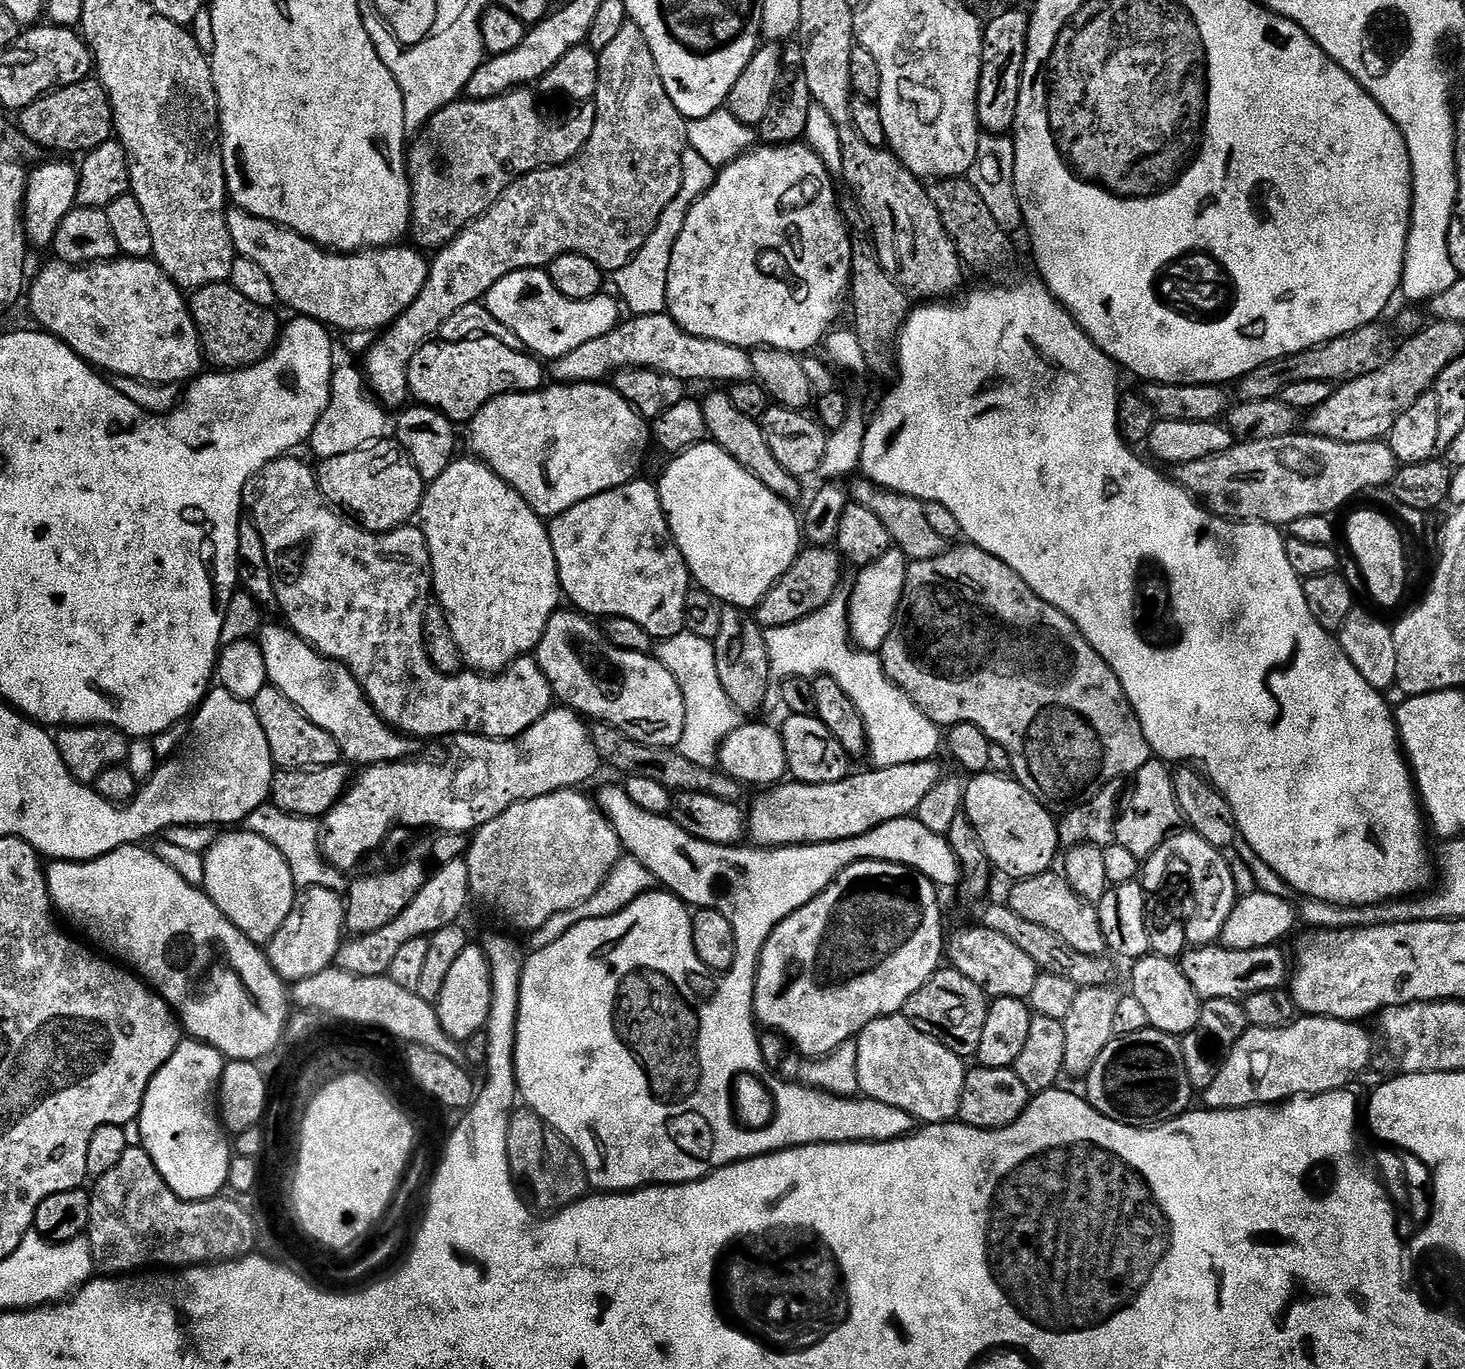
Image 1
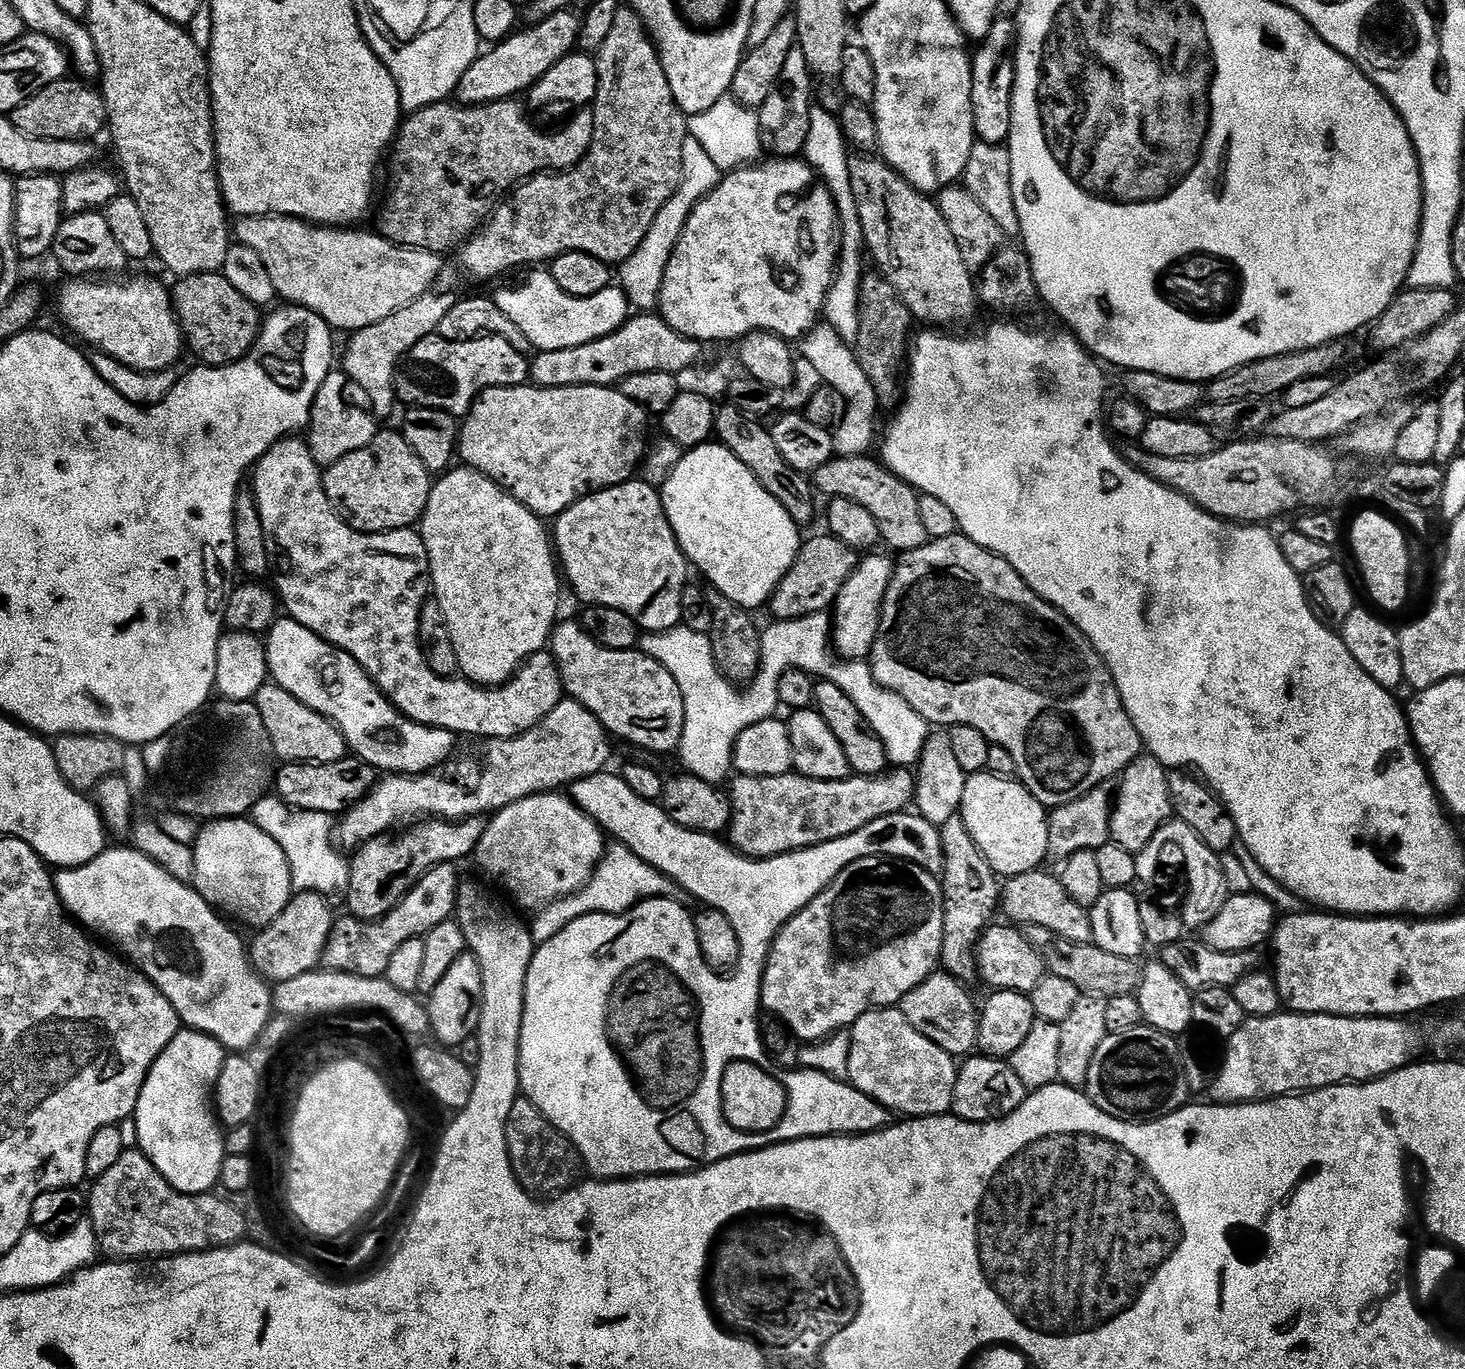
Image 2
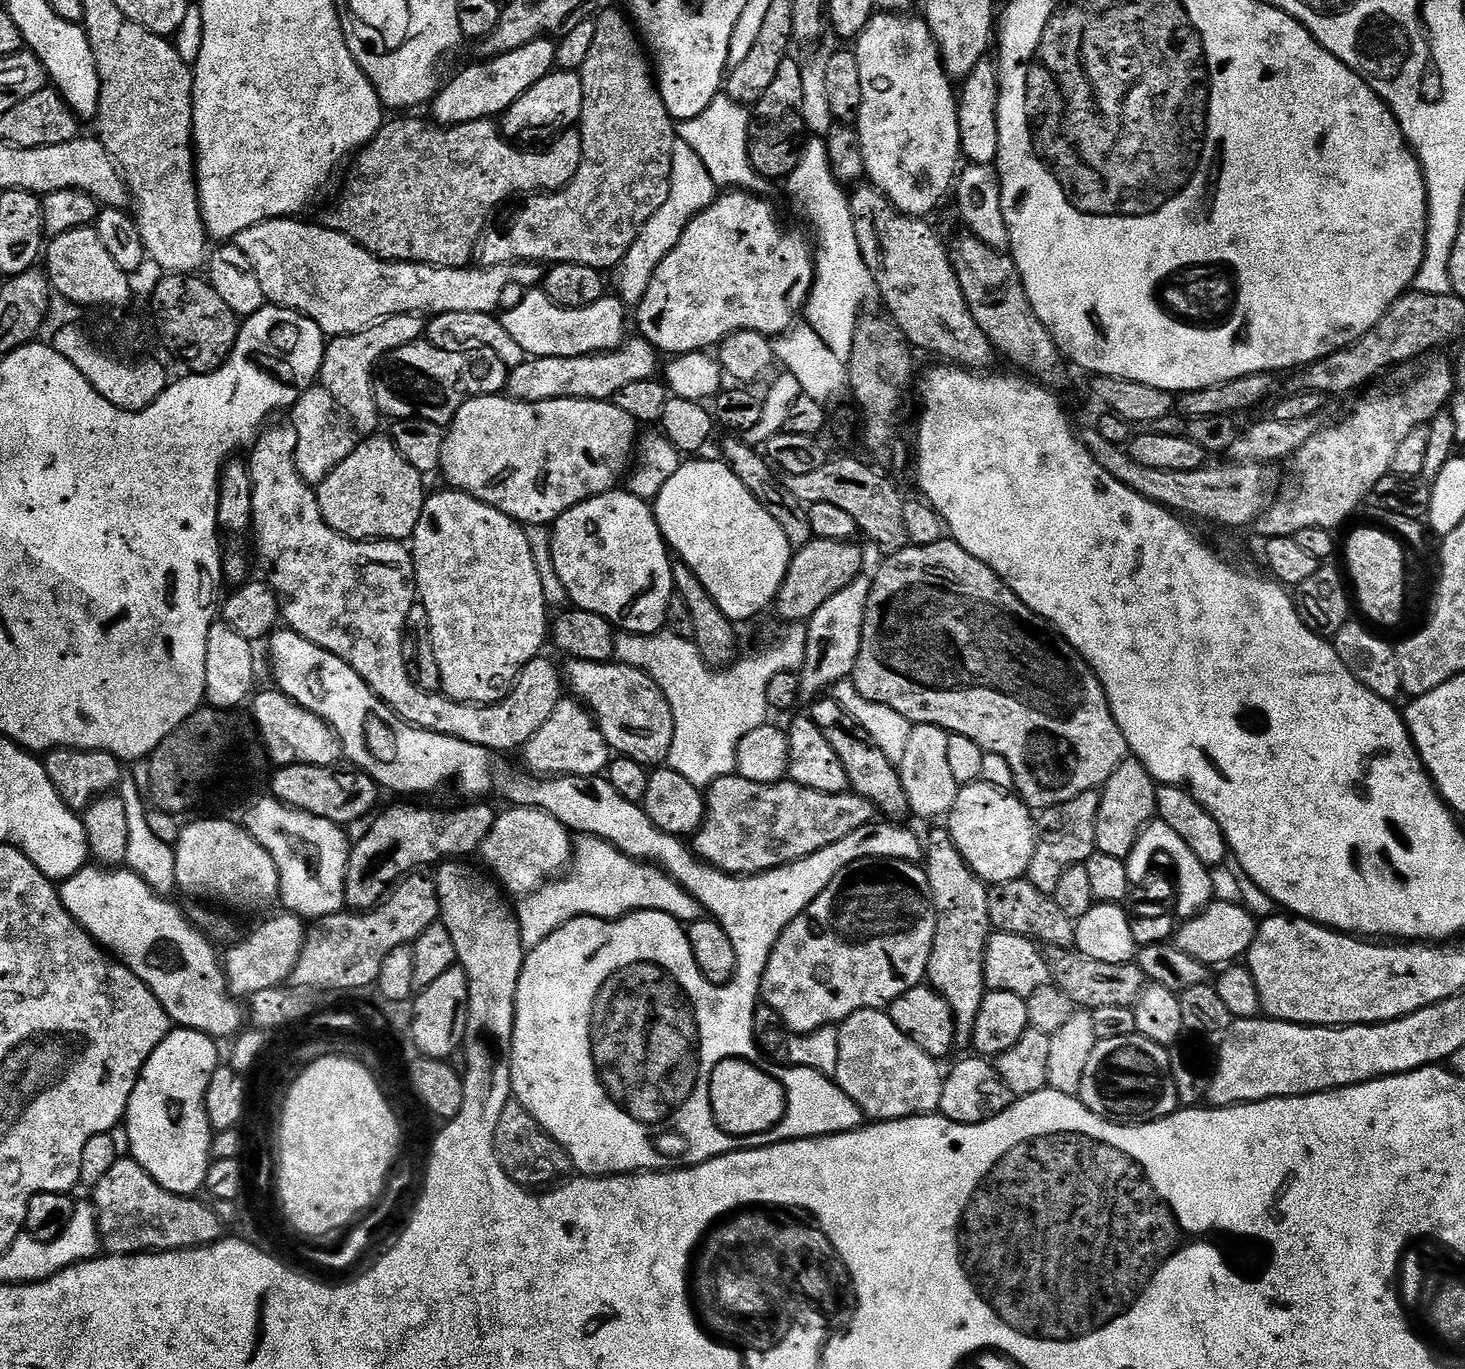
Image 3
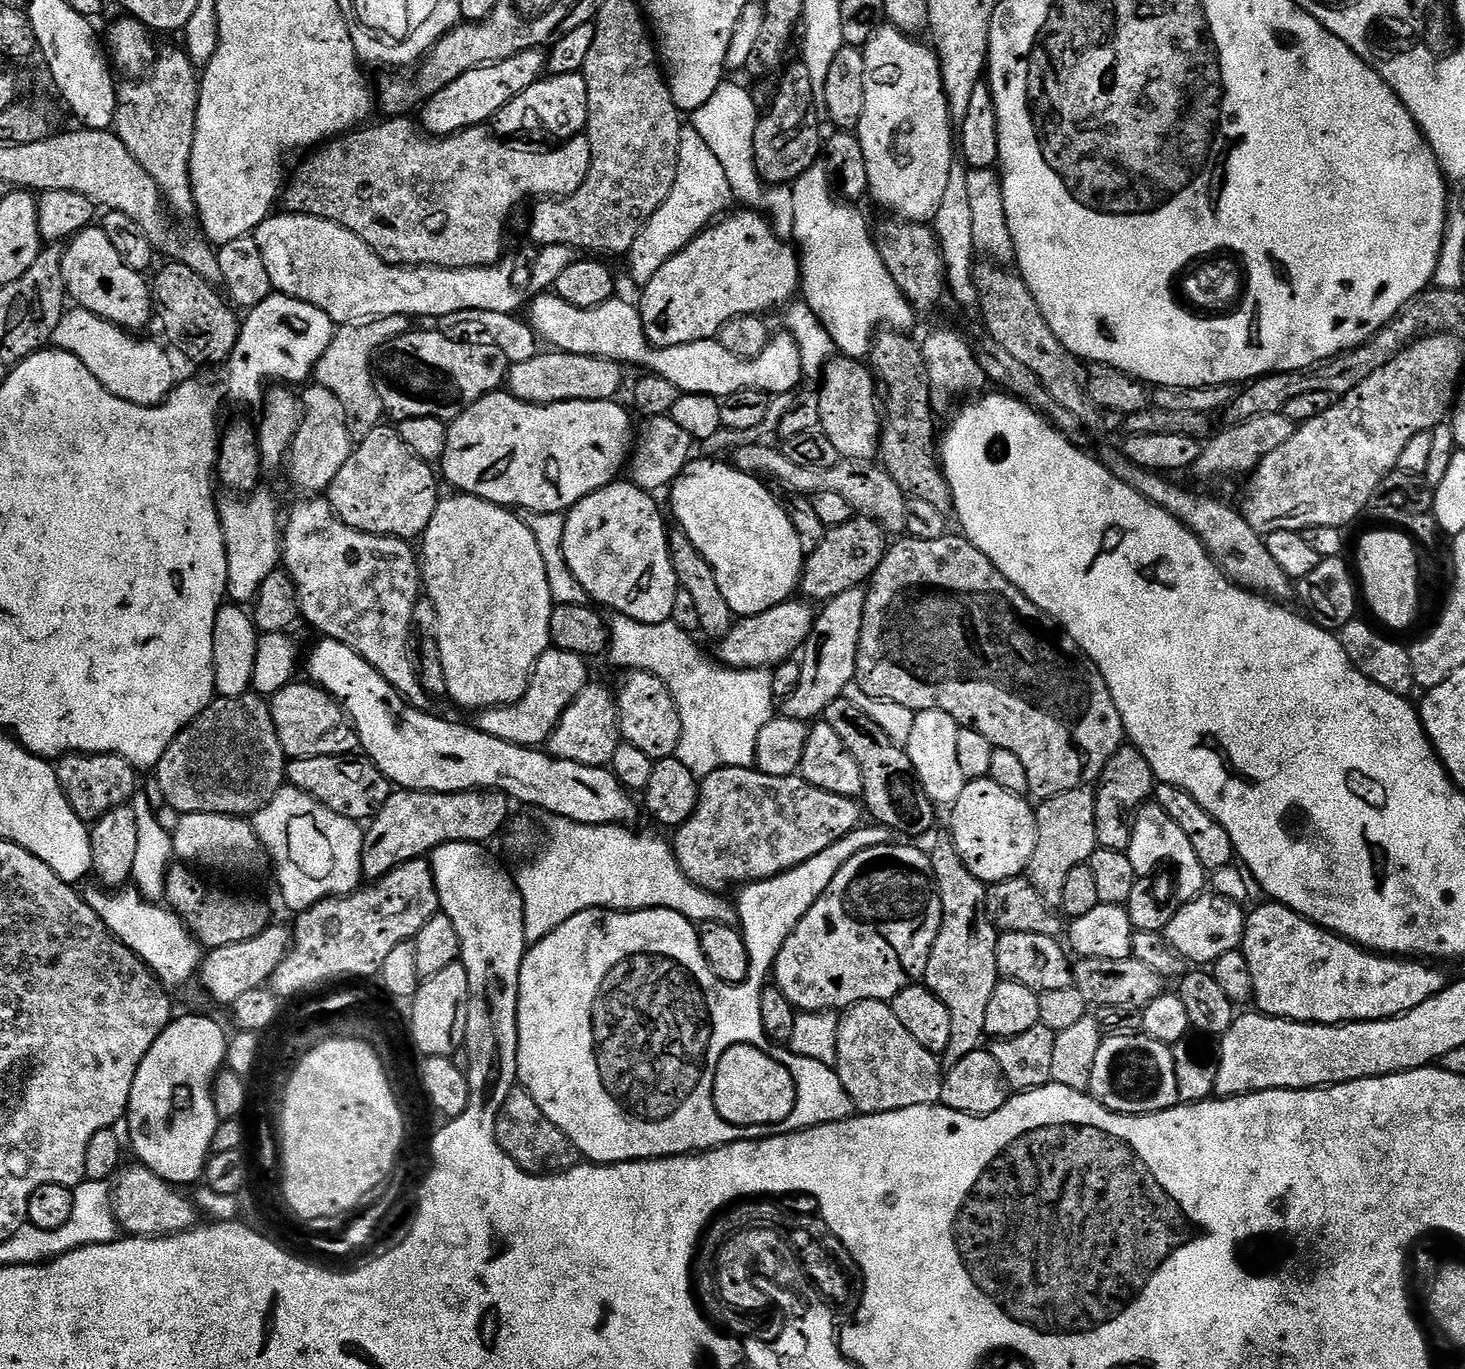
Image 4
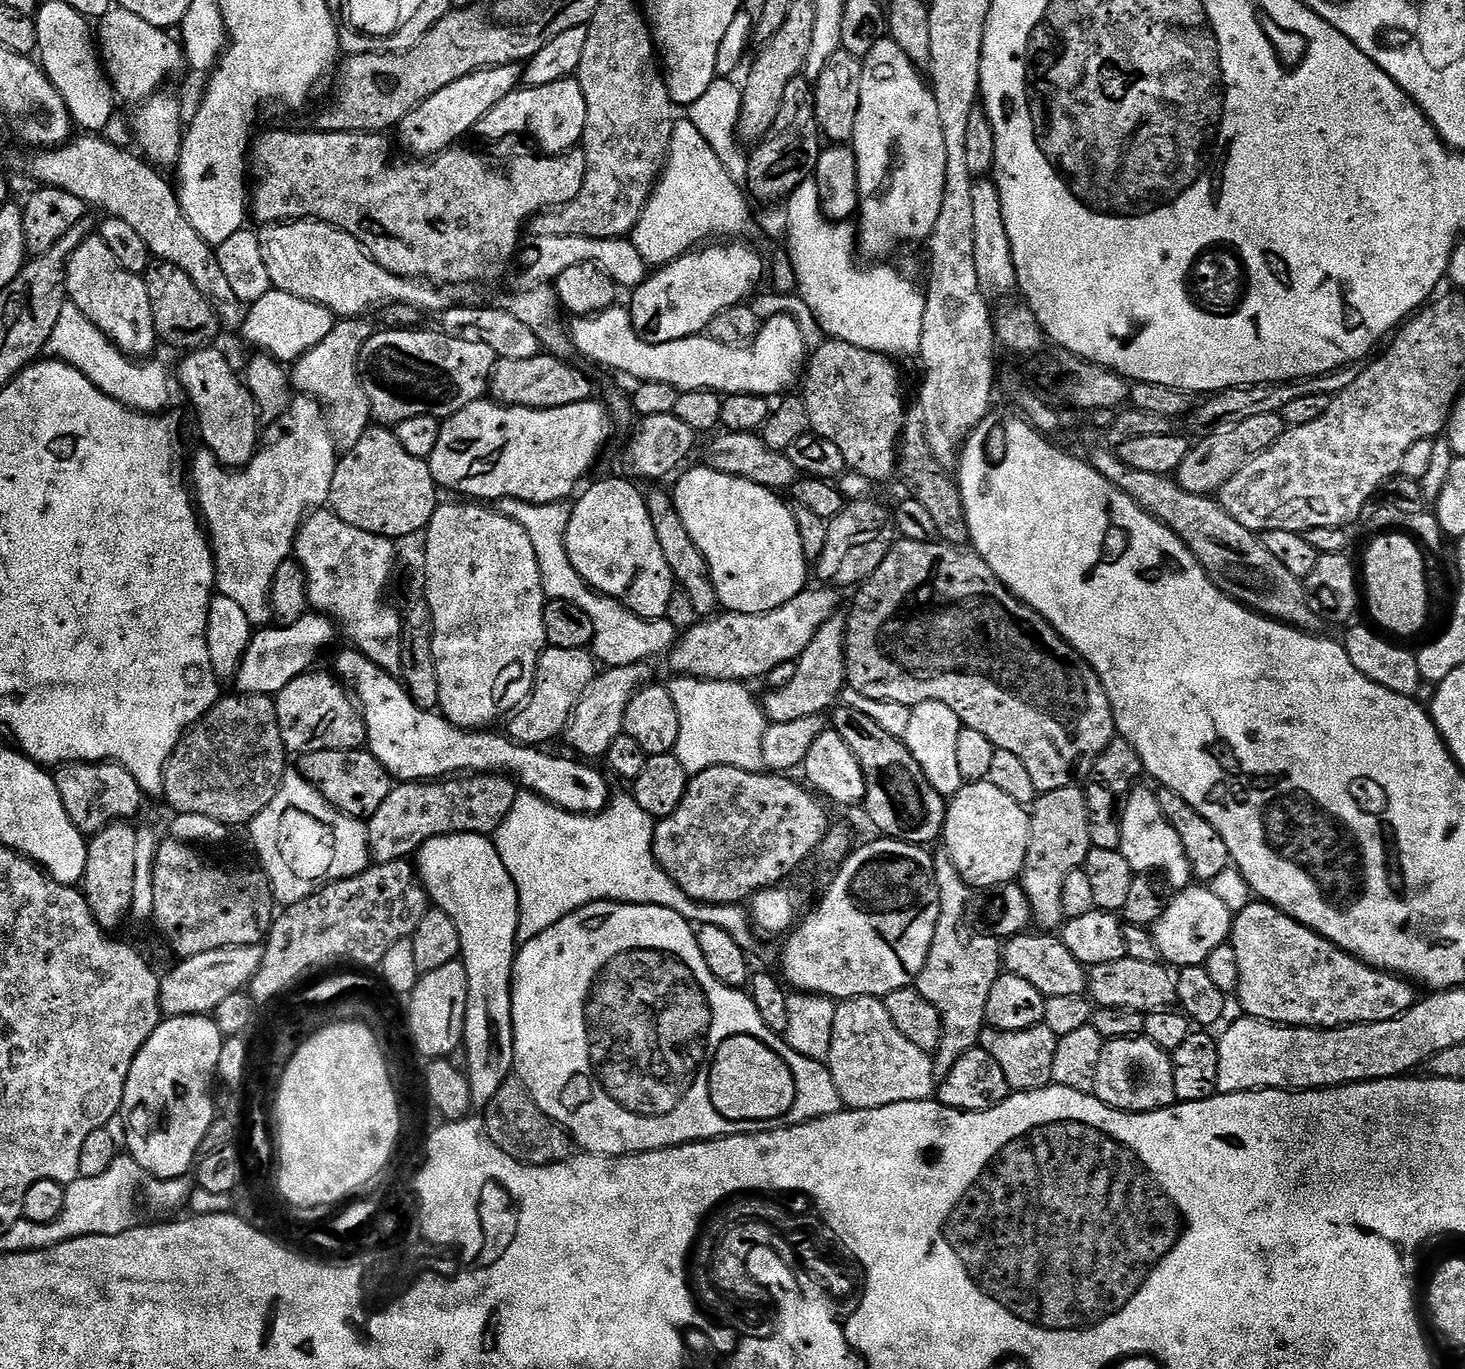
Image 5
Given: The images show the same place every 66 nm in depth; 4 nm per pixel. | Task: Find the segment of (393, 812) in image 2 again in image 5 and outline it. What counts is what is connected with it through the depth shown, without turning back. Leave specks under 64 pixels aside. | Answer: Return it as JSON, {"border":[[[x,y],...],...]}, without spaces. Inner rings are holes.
{"border":[[[645,662],[597,671],[596,677],[588,683],[586,690],[580,693],[578,706],[573,708],[572,719],[562,733],[562,740],[577,752],[573,752],[577,757],[587,758],[592,762],[596,762],[599,756],[600,759],[607,757],[614,738],[622,735],[624,715],[632,697],[653,683],[652,667],[651,663]]]}

